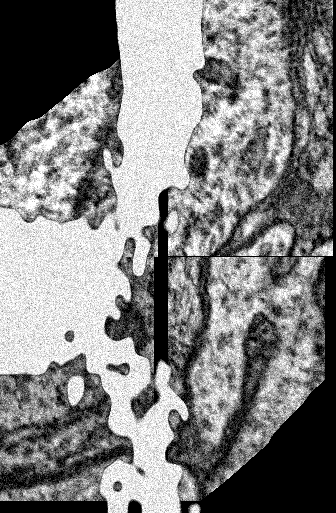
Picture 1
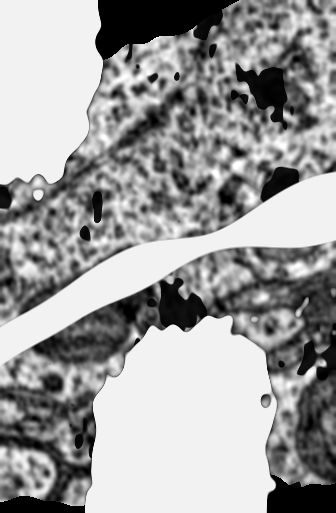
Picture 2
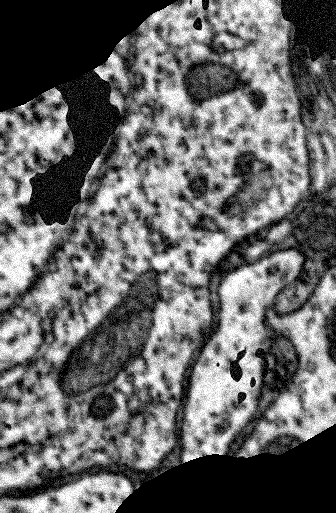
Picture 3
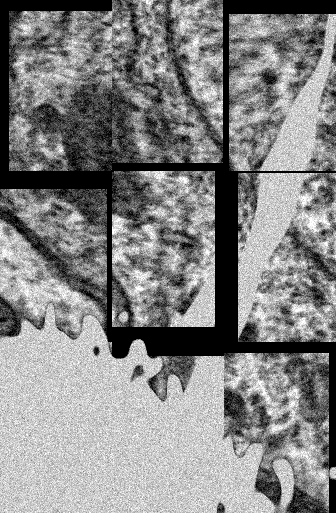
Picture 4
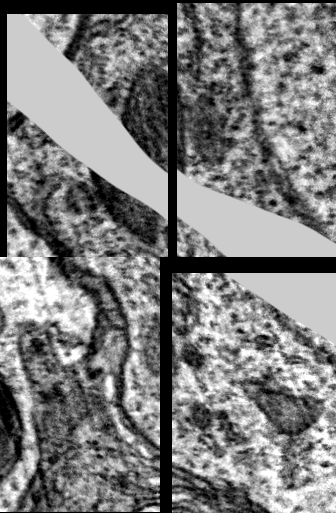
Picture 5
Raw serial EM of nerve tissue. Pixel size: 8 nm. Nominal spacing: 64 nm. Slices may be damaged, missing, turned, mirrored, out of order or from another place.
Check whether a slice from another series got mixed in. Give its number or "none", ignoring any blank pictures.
none

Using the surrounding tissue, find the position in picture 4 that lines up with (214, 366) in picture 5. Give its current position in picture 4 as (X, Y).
(265, 330)

